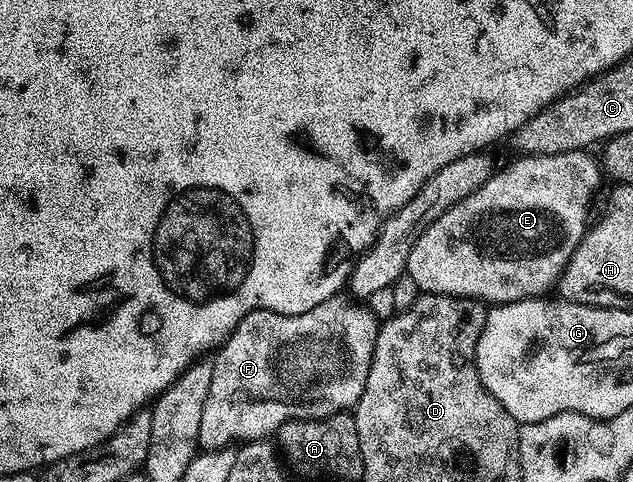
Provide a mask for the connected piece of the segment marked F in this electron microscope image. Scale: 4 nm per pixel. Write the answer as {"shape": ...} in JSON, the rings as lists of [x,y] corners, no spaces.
{"shape":[[[336,295],[325,299],[325,303],[317,303],[309,311],[301,311],[301,315],[281,315],[271,309],[254,309],[249,315],[237,323],[237,327],[219,346],[214,354],[213,379],[209,383],[209,395],[205,395],[205,411],[201,411],[201,431],[199,432],[198,448],[203,451],[225,449],[236,443],[246,443],[267,439],[287,421],[320,421],[323,417],[332,417],[335,413],[346,413],[354,410],[355,404],[361,399],[361,391],[365,391],[365,379],[369,379],[369,367],[373,359],[373,351],[379,334],[380,319],[375,316],[366,304],[358,305],[350,296]]]}

